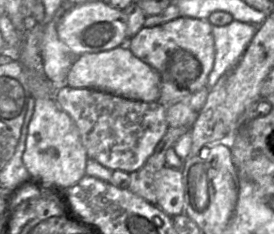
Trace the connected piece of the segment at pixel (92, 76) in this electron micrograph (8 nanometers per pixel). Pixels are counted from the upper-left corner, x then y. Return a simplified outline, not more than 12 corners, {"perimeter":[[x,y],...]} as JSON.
{"perimeter":[[127,45],[80,55],[67,85],[157,102],[160,75]]}

